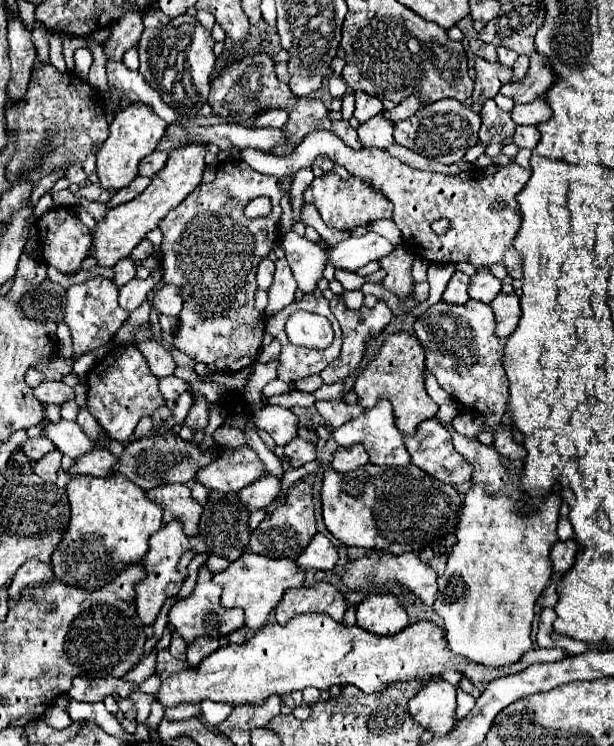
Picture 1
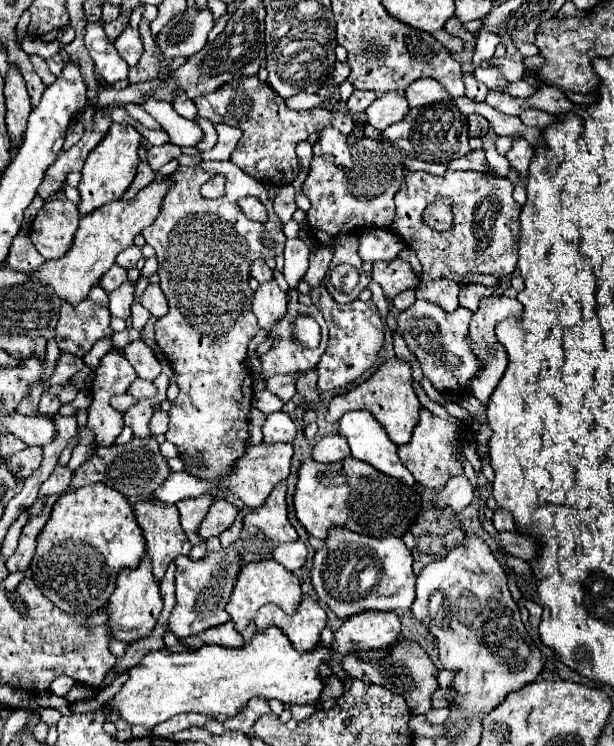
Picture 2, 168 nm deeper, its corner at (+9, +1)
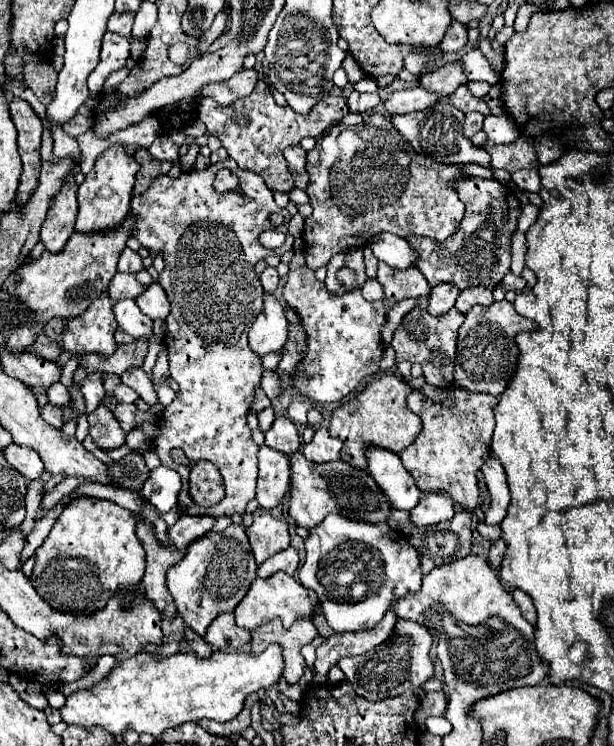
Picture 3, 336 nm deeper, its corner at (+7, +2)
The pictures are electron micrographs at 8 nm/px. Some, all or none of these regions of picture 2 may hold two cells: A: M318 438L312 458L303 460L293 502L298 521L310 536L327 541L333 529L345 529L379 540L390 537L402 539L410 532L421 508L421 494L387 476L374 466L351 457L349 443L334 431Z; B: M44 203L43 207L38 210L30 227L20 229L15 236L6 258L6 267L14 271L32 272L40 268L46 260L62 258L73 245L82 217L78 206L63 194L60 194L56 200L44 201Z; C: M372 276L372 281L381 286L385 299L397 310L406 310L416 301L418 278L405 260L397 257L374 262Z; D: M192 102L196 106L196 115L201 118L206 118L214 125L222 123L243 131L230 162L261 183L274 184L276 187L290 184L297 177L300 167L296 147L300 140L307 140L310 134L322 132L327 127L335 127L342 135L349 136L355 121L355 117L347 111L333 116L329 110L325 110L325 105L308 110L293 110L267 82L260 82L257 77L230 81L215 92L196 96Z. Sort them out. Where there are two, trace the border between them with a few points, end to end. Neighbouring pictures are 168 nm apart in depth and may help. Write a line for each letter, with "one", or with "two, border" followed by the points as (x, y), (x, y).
A: two, border (350, 457), (331, 462), (311, 459)
B: two, border (29, 228), (29, 238), (32, 246), (46, 259)
C: two, border (414, 288), (411, 286), (401, 291), (390, 303)
D: one

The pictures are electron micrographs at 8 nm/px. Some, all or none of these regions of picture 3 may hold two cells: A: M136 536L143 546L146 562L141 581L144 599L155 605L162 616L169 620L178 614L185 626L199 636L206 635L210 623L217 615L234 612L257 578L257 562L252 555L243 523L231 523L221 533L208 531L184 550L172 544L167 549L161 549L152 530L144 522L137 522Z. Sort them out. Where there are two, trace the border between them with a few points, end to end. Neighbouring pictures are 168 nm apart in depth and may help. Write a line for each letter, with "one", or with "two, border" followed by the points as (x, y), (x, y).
A: two, border (185, 549), (184, 554), (169, 568), (165, 576), (168, 591), (178, 613)

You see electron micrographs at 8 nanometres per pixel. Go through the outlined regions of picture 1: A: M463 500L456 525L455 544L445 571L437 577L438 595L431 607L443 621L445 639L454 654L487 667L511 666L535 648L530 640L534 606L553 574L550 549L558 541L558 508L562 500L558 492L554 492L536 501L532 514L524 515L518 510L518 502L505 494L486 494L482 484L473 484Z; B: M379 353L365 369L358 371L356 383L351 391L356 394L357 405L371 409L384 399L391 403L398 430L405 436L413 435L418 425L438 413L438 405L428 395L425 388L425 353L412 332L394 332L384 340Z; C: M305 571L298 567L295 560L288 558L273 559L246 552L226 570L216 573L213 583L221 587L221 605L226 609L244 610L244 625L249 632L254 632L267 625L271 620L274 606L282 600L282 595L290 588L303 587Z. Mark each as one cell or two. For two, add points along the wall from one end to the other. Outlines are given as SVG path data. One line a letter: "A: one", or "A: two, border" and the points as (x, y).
A: one
B: one
C: one

